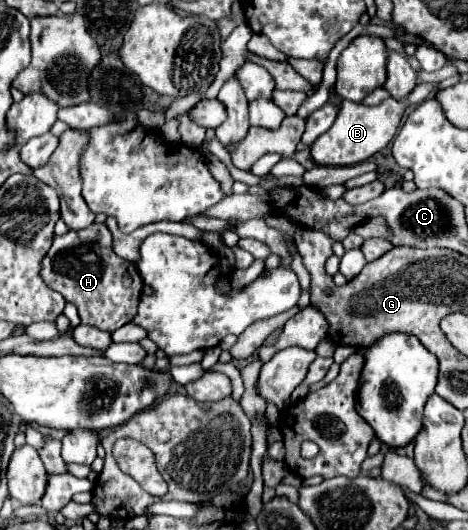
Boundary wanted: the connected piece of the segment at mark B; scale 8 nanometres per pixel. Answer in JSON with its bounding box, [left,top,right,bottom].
[311,83,435,167]

